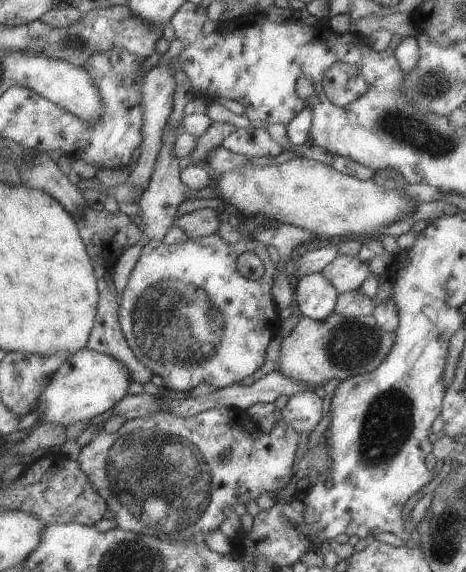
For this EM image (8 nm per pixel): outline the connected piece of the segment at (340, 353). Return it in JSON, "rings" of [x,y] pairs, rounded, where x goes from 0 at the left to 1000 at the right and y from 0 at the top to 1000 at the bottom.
{"rings":[[[710,547],[693,561],[650,552],[624,582],[607,591],[601,626],[588,642],[616,659],[680,677],[710,663],[732,668],[762,656],[796,652],[830,628],[843,603],[845,582],[822,579],[798,551],[732,554]]]}

